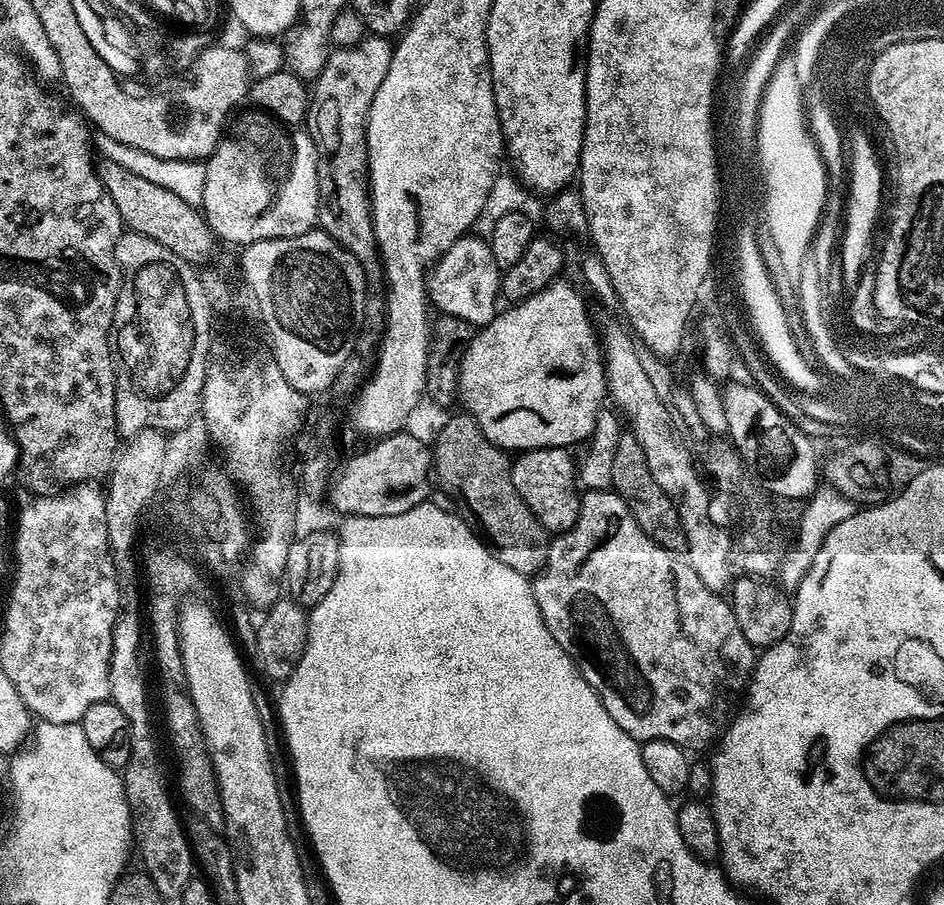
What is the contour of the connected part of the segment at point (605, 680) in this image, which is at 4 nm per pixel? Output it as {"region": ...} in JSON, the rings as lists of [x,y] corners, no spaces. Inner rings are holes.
{"region":[[[588,490],[581,495],[578,522],[570,532],[559,533],[549,543],[548,561],[544,564],[544,571],[532,580],[534,598],[538,602],[538,610],[550,630],[554,634],[554,642],[570,654],[570,658],[579,666],[581,674],[590,682],[590,686],[598,694],[602,706],[626,730],[626,734],[633,736],[637,742],[645,740],[669,740],[679,748],[693,750],[704,748],[708,743],[719,741],[722,733],[727,729],[746,689],[751,681],[758,659],[757,649],[750,642],[746,642],[746,634],[742,634],[738,627],[738,618],[734,618],[731,603],[723,595],[711,592],[702,586],[702,578],[698,574],[684,570],[680,576],[680,584],[676,581],[676,560],[674,552],[660,544],[656,544],[652,537],[642,530],[638,522],[632,517],[626,502],[613,490]]]}

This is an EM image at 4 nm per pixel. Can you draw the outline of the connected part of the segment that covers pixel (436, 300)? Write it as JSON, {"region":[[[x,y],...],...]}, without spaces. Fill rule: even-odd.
{"region":[[[475,234],[462,236],[446,254],[436,261],[434,267],[428,272],[428,298],[431,307],[437,313],[454,318],[462,318],[473,326],[483,326],[492,321],[498,314],[496,299],[499,301],[502,296],[502,270],[494,262],[492,247],[487,239],[479,240]]]}

